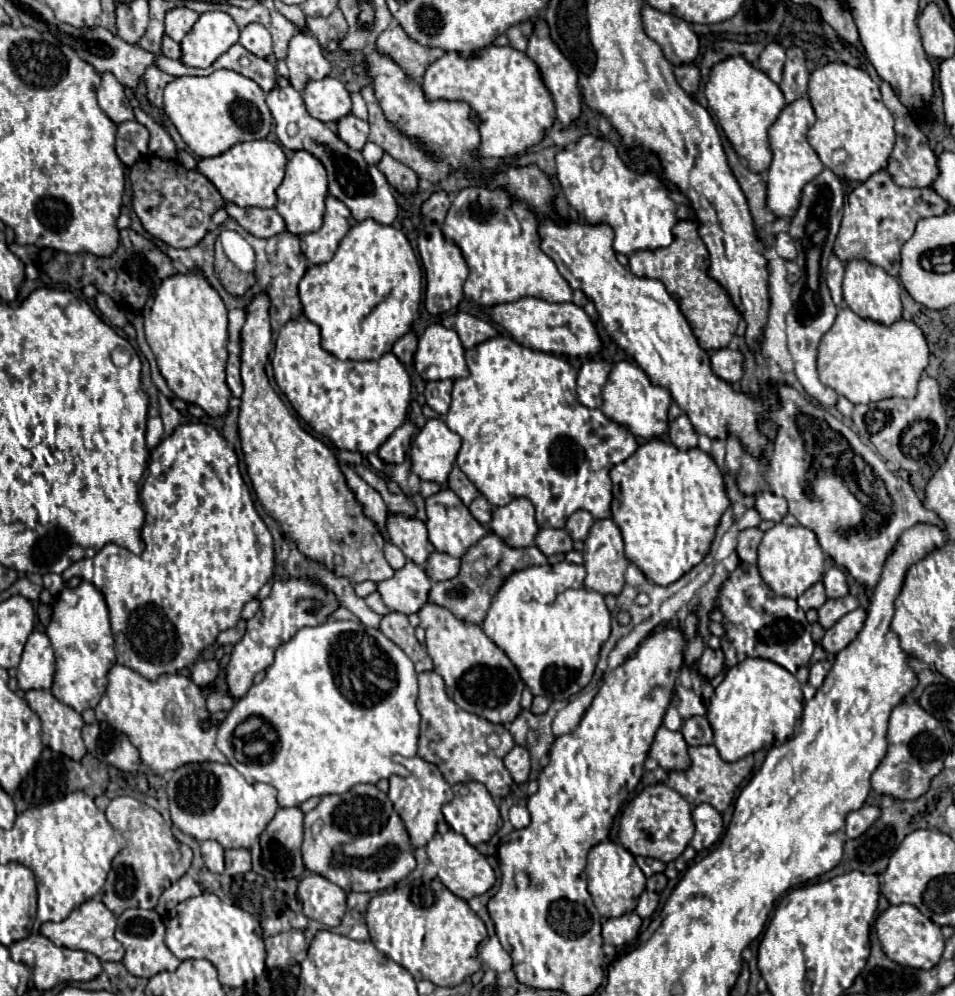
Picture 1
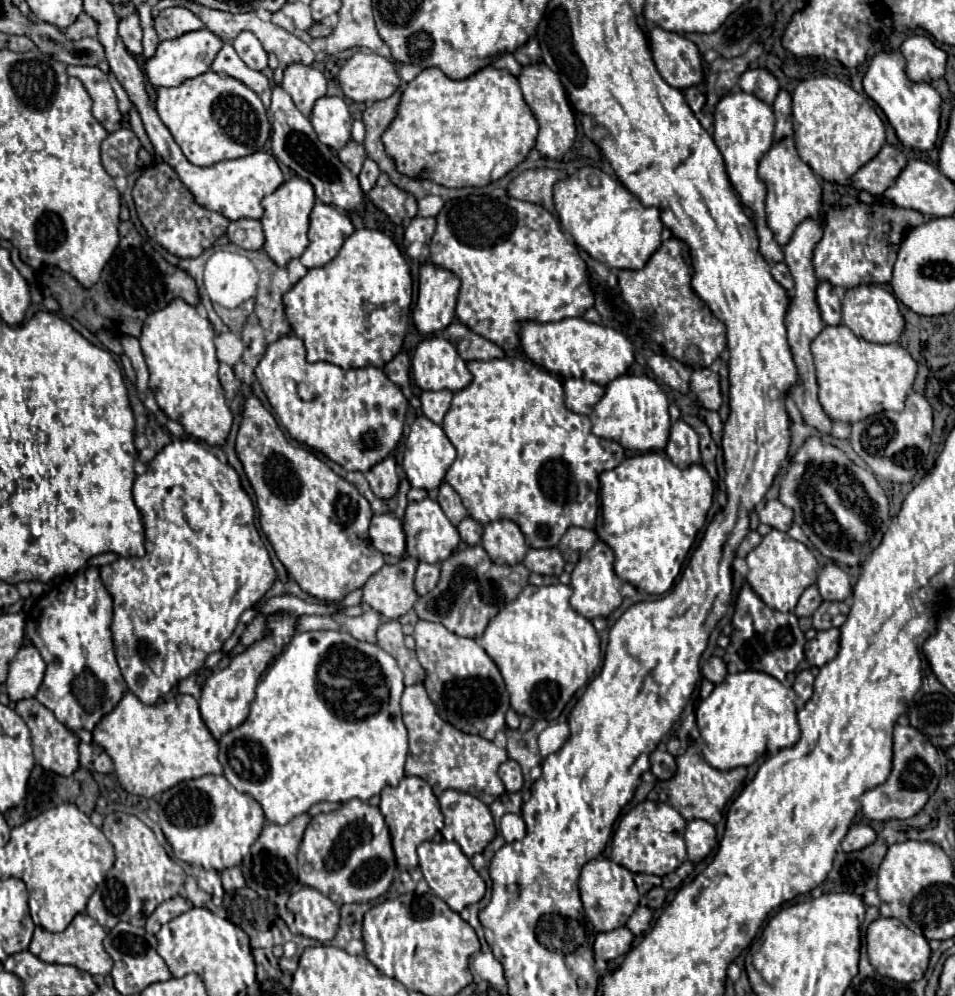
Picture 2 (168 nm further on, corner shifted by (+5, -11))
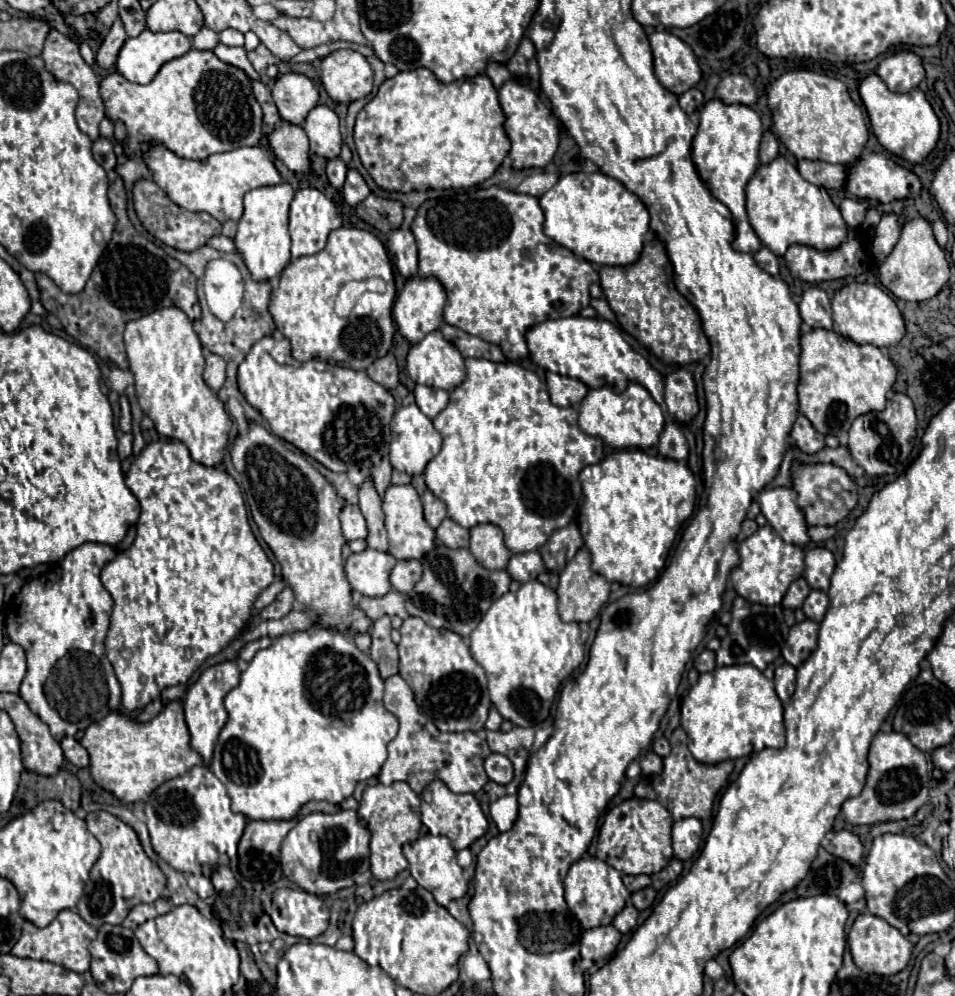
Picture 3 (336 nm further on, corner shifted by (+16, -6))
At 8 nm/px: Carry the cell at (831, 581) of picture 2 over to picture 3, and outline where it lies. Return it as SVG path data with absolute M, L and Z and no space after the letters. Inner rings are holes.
M812 547L806 551L804 563L806 563L804 577L810 583L810 587L820 589L820 591L828 591L830 577L836 567L832 551L828 551L826 547Z

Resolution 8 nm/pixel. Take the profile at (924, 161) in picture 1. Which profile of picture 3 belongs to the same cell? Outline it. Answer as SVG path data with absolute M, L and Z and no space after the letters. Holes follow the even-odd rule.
M800 159L796 163L796 169L806 181L810 181L812 185L824 187L824 189L842 189L846 181L846 165Z

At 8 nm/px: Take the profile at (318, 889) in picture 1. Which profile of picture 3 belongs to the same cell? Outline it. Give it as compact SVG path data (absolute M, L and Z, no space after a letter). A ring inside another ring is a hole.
M276 889L272 895L272 907L280 913L278 931L288 935L314 939L326 931L330 911L326 903L300 889Z

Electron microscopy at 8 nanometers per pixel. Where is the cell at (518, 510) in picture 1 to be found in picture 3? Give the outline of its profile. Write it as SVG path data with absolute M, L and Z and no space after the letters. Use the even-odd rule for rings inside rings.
M492 523L476 525L470 529L470 551L476 561L490 571L504 569L508 565L508 559L512 557L512 553L504 545L502 531Z

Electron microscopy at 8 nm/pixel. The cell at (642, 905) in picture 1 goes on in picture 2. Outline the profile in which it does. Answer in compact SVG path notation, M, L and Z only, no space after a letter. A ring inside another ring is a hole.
M639 906L639 908L633 912L633 916L629 918L627 928L629 928L635 936L639 936L639 934L643 934L643 932L649 930L651 918L653 918L653 912L651 912L647 906Z

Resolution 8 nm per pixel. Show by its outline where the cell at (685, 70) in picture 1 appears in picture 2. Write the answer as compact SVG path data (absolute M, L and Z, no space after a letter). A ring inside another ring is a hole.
M697 86L685 88L685 90L683 90L683 96L685 96L685 100L687 100L687 104L689 104L689 108L691 108L693 112L701 110L701 106L703 106L703 102L705 102L705 94L703 94Z

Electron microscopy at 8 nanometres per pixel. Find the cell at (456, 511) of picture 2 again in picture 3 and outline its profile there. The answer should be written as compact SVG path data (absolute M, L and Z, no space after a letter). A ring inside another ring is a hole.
M426 491L426 493L422 495L422 505L424 505L424 519L426 519L426 523L428 523L432 529L436 529L436 527L442 523L442 519L446 517L446 507L444 507L444 503L442 503L440 499L436 499L432 491Z

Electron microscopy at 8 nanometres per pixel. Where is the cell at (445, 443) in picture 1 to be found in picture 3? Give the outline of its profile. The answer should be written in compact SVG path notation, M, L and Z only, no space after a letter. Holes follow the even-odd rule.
M408 405L396 411L391 424L392 438L389 442L389 460L398 471L404 471L408 475L418 475L424 471L426 463L440 451L442 437L434 429L432 421L418 409L418 405Z

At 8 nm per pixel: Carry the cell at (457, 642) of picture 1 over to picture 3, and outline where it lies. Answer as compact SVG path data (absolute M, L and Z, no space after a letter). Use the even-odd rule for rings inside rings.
M420 617L404 619L404 623L400 627L400 635L402 635L402 641L398 643L398 655L400 655L398 675L414 691L414 699L416 699L420 711L428 719L432 719L440 731L480 731L480 729L484 729L488 709L492 703L488 697L484 669L470 655L468 643L460 635L456 635L454 631L428 627Z

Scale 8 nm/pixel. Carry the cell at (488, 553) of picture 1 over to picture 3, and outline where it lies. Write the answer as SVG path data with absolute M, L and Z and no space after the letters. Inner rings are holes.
M436 545L432 551L428 551L428 555L424 555L422 569L422 579L412 589L412 595L406 595L406 611L414 617L424 619L424 623L430 627L456 631L464 639L480 623L488 607L508 591L512 581L504 569L488 571L480 567L468 549L448 549L444 545Z

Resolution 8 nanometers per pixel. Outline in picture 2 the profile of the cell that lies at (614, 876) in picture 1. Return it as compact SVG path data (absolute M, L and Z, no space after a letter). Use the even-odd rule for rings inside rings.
M603 856L595 858L583 866L579 888L581 888L581 900L583 900L585 914L597 932L609 932L619 926L625 926L629 916L633 914L633 910L639 904L639 892L635 888L633 874L627 868L615 864L609 858L603 858Z

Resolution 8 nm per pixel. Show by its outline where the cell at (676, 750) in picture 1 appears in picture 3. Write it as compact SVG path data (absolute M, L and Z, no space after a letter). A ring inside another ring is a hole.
M646 753L642 759L640 759L640 767L642 767L642 773L644 775L654 775L654 773L660 773L662 771L662 757L658 757L656 753Z

